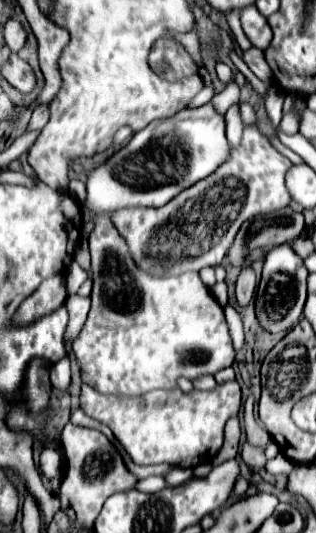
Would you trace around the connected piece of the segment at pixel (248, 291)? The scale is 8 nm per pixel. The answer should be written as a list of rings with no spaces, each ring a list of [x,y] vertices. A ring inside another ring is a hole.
[[[244,268],[238,282],[236,282],[236,300],[242,308],[246,308],[256,292],[256,276],[252,268]]]

